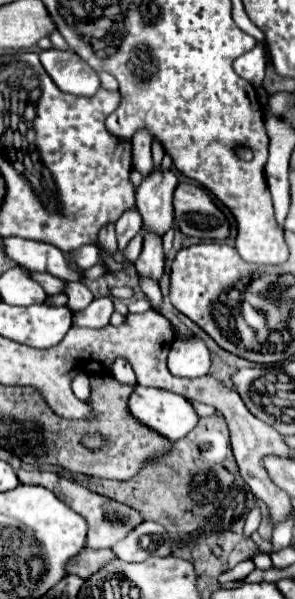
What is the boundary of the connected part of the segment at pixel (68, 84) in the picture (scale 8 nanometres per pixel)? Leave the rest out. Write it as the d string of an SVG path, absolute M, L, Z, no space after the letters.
M51 48L43 50L39 56L43 68L63 92L77 96L93 96L101 86L97 72L87 66L75 52L61 52Z

